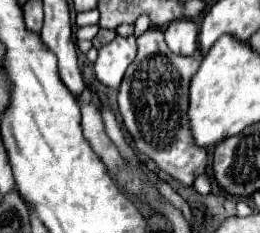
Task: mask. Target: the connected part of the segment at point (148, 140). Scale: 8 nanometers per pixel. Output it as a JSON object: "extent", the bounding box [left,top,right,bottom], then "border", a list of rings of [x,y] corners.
{"extent":[118,29,206,185],"border":[[[148,29],[138,37],[138,53],[126,71],[118,107],[128,133],[134,139],[138,153],[150,157],[162,171],[184,185],[192,185],[198,175],[206,171],[206,149],[196,149],[188,137],[188,85],[200,65],[200,57],[174,55],[164,41],[160,29]]]}

